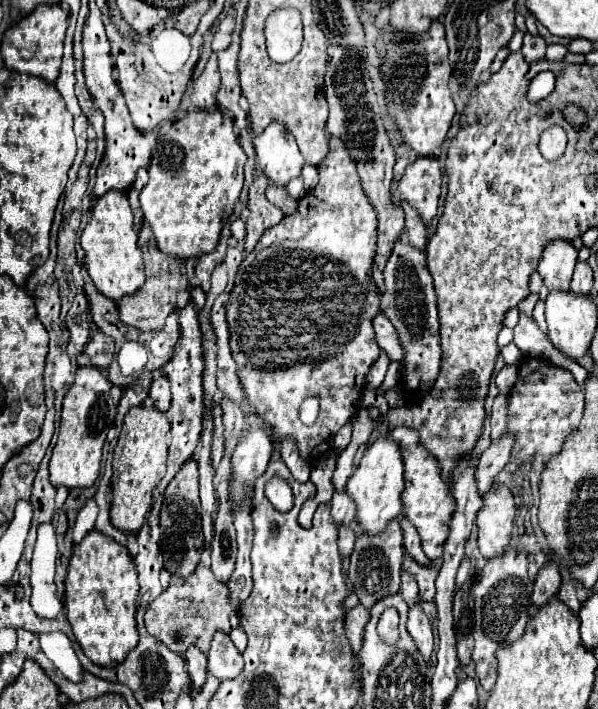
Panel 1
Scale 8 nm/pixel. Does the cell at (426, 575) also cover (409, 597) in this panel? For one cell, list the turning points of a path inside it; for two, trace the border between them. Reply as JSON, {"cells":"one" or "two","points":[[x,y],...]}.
{"cells":"two","points":[[408,572],[412,573],[412,576],[414,576],[416,582],[418,583],[419,601]]}

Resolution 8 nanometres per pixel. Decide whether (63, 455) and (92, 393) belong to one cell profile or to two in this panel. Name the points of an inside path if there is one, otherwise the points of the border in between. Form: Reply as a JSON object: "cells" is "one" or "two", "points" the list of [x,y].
{"cells":"one","points":[[81,428]]}

